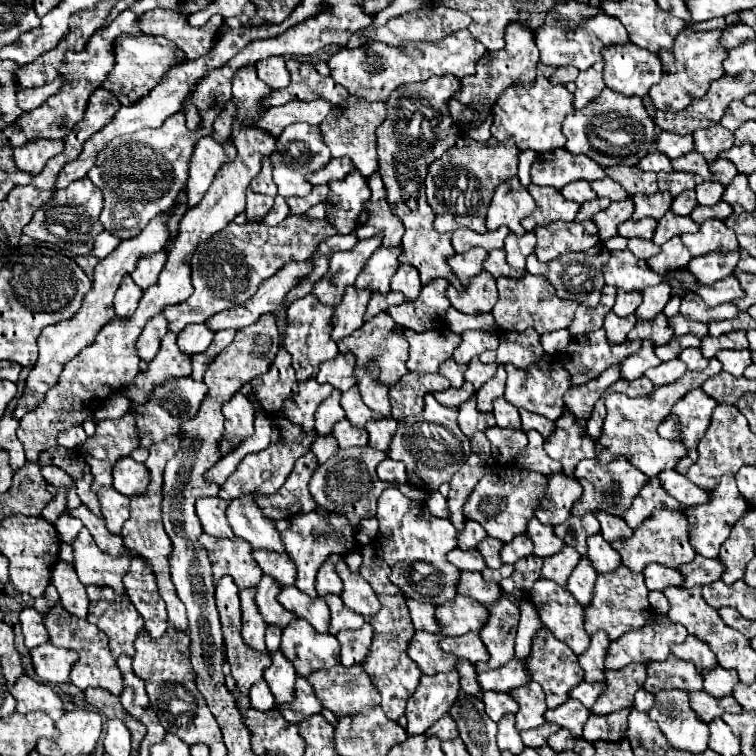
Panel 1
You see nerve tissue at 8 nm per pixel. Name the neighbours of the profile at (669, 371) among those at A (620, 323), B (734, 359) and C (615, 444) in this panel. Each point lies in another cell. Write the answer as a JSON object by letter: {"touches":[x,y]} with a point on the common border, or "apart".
{"A":"apart","B":"apart","C":{"touches":[672,382]}}

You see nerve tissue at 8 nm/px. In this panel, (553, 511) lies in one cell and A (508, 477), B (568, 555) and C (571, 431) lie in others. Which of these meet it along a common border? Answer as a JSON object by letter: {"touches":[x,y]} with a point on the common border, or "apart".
{"A":{"touches":[540,496]},"B":"apart","C":{"touches":[567,475]}}

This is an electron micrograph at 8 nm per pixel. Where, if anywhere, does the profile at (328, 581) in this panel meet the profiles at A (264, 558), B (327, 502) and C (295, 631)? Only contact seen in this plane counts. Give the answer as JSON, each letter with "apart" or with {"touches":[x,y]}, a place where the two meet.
{"A":"apart","B":"apart","C":"apart"}

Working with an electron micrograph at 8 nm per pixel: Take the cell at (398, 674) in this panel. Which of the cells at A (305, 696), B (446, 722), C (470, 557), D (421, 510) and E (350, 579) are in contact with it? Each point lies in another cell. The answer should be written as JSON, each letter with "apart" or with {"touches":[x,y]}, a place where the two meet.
{"A":"apart","B":"apart","C":"apart","D":{"touches":[390,569]},"E":{"touches":[374,593]}}

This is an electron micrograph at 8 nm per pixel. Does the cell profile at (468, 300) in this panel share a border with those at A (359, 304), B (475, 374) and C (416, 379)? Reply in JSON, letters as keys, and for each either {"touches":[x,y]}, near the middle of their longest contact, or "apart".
{"A":"apart","B":"apart","C":"apart"}

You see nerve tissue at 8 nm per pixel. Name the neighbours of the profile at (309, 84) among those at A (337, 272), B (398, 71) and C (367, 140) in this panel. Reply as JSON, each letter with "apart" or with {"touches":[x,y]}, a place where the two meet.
{"A":"apart","B":{"touches":[340,84]},"C":{"touches":[342,102]}}

